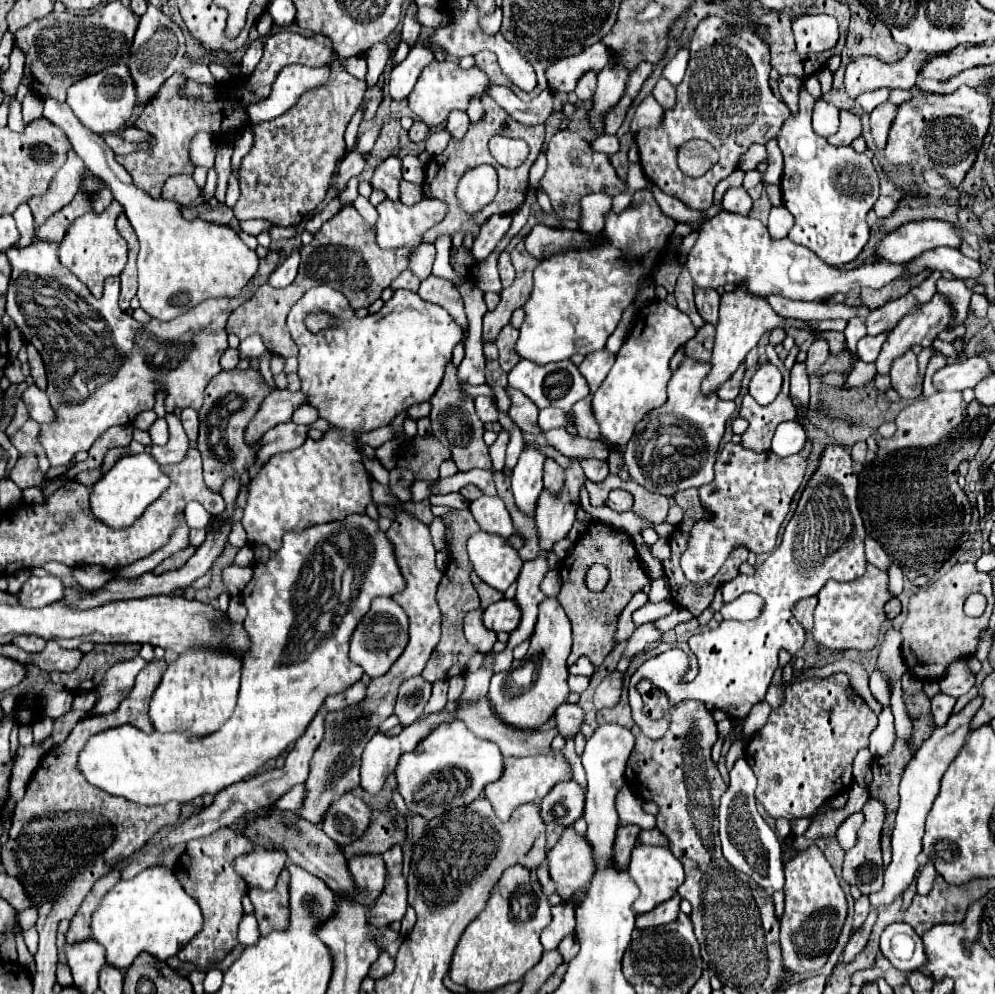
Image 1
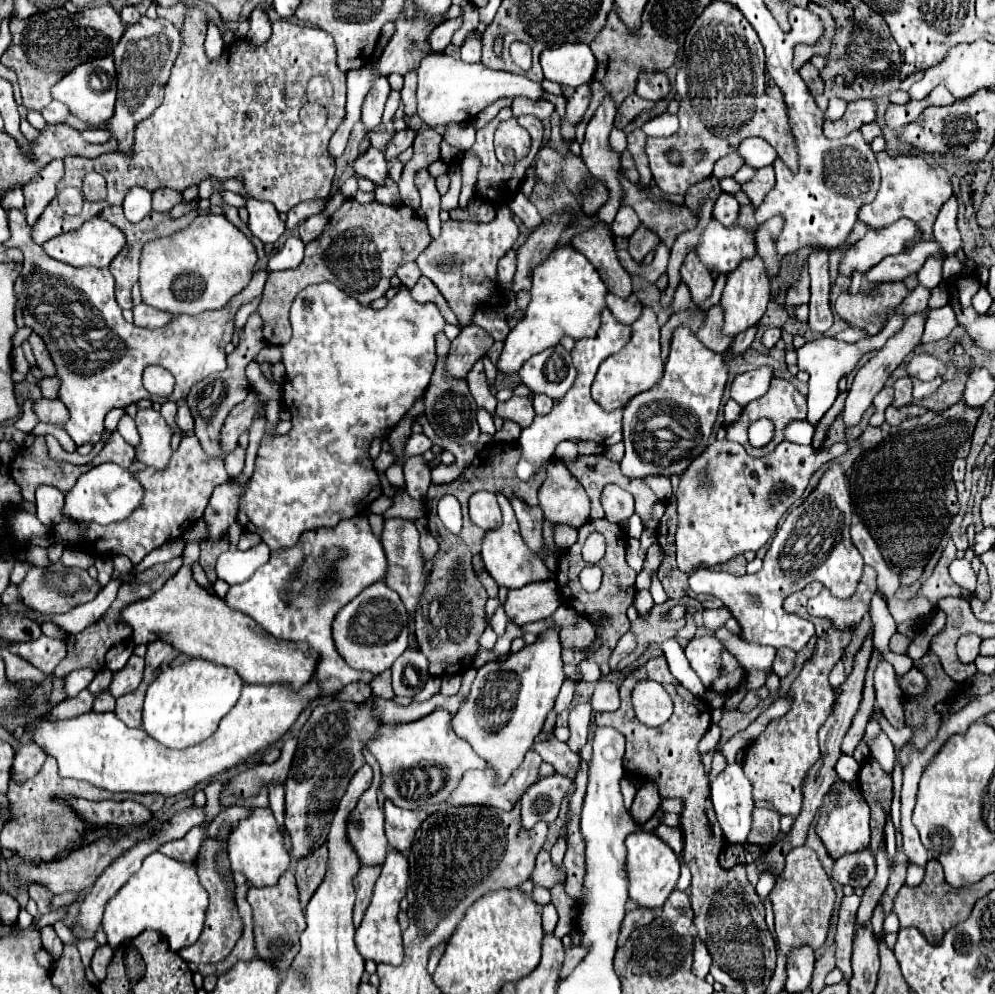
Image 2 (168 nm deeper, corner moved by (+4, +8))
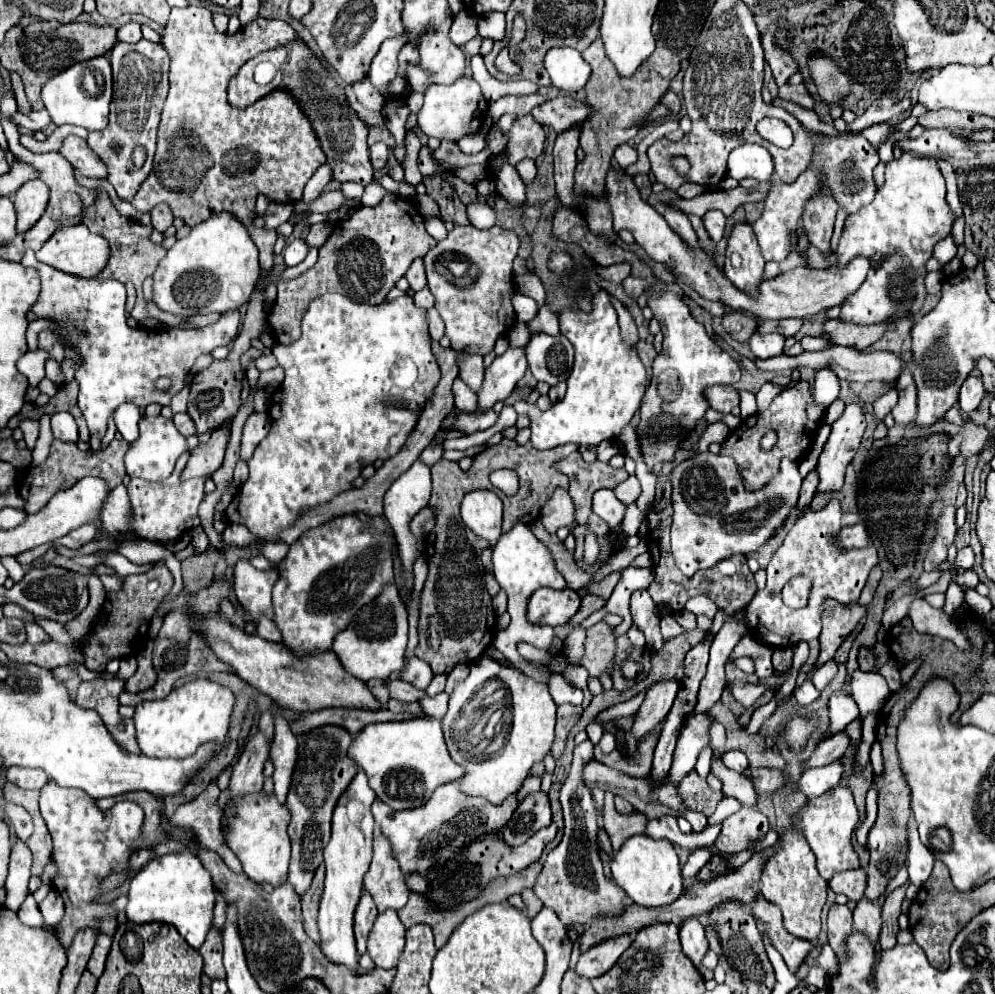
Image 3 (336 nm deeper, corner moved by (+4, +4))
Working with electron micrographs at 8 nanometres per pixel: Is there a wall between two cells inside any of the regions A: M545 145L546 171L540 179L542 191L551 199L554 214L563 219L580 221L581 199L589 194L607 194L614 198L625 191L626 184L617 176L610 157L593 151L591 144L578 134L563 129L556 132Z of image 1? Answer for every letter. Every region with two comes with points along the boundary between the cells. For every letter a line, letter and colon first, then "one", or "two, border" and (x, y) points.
A: one

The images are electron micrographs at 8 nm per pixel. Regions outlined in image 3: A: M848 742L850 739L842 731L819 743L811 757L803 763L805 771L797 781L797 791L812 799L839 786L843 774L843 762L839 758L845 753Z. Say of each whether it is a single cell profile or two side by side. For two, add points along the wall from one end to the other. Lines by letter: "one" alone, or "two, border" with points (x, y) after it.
A: two, border (838, 759), (829, 764), (805, 770)

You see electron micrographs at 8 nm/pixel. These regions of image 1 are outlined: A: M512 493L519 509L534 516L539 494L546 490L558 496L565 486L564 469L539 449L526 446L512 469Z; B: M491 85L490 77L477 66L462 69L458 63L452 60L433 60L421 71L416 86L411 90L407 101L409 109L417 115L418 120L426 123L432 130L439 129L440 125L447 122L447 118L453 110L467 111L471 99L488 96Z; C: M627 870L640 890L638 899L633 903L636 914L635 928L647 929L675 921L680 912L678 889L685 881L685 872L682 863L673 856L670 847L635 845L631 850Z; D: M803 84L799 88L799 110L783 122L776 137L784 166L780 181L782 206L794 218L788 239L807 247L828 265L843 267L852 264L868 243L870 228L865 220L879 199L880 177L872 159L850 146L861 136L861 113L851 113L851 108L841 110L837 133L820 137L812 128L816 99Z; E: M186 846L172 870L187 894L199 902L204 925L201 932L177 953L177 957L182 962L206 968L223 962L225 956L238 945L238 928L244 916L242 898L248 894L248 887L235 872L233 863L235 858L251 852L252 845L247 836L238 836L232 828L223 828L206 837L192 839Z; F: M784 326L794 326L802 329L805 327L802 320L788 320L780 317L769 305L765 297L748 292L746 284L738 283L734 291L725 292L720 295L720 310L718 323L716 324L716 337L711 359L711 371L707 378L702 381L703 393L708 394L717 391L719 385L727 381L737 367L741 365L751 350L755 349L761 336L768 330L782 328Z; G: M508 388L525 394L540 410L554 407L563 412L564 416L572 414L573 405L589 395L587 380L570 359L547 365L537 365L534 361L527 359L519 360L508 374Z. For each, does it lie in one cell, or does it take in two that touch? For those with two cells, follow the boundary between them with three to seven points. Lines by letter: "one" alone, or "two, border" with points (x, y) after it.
A: two, border (547, 458), (543, 464), (541, 479), (544, 489)
B: one
C: two, border (677, 894), (646, 912), (636, 914)
D: two, border (825, 139), (833, 145), (849, 146)
E: one
F: one
G: one

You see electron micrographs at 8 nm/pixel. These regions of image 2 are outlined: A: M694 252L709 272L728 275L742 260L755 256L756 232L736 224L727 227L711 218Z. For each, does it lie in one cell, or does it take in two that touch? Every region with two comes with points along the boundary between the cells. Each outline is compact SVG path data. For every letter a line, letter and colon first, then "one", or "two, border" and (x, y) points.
A: one

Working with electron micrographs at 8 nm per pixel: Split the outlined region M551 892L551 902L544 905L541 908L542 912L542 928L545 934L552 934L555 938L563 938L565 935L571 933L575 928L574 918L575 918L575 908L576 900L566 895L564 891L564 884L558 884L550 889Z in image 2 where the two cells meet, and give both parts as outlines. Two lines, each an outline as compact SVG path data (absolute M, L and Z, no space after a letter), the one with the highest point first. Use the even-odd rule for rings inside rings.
M558 884L550 889L551 892L551 902L557 908L558 913L558 923L555 926L553 936L555 938L563 938L565 935L571 933L575 928L574 918L575 918L575 908L576 900L566 895L564 891L564 884Z
M547 903L541 908L542 912L542 928L545 934L553 934L555 926L558 923L557 908L553 903Z

